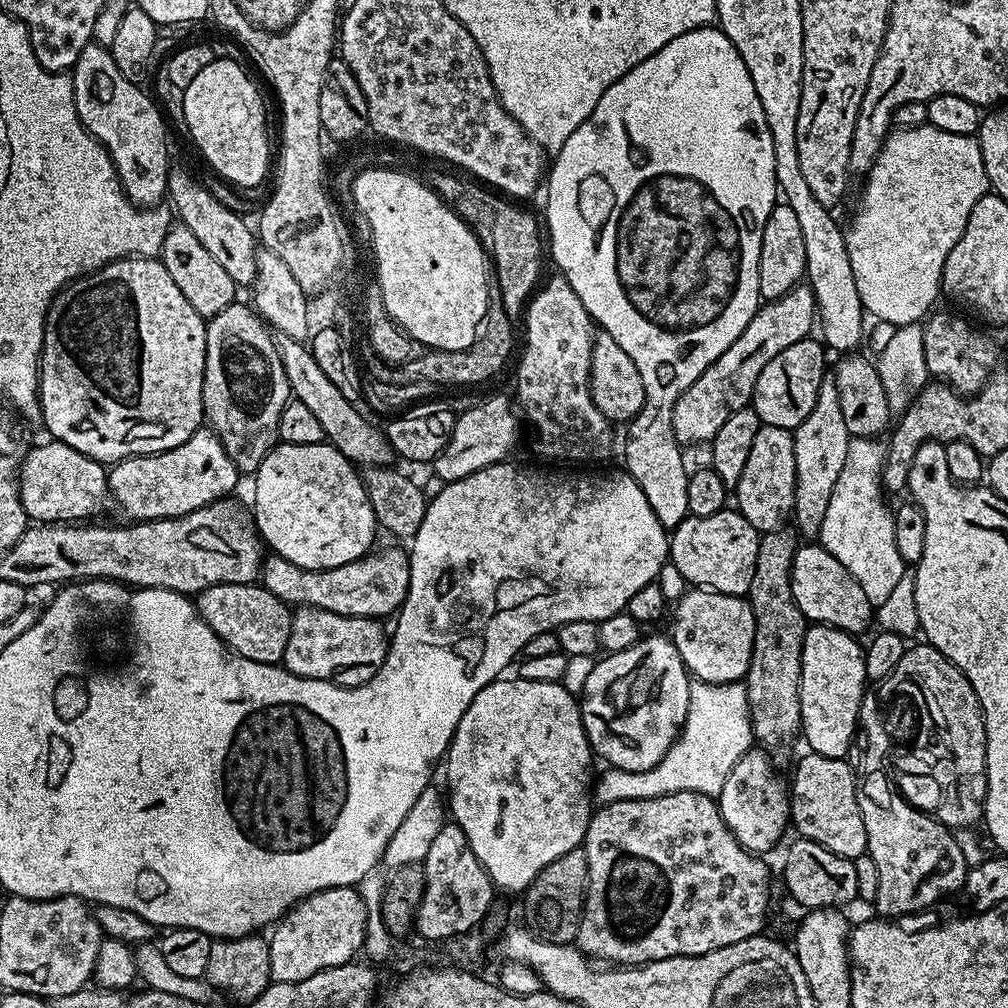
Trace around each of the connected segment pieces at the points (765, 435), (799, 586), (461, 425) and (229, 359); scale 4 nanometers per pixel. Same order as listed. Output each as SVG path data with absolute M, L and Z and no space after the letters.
M763 425L758 434L754 434L754 446L750 446L750 455L746 457L746 466L742 469L734 489L734 504L738 511L754 526L757 532L775 532L785 519L789 519L794 502L794 442L792 432L778 426Z
M804 542L799 545L792 563L792 593L798 610L802 610L805 620L812 624L831 624L843 632L861 634L872 620L874 606L866 598L866 590L819 542Z
M492 396L473 408L468 408L457 415L454 430L450 434L450 442L442 450L442 454L434 461L434 475L445 482L461 480L491 464L499 464L509 459L508 452L516 448L520 440L522 420L517 409L504 396Z
M236 304L226 306L222 314L213 316L207 321L208 357L204 367L202 402L207 427L216 433L226 454L230 454L230 462L234 462L234 466L241 474L255 474L262 466L266 454L270 454L270 450L276 447L280 440L278 418L282 418L282 410L289 400L293 399L293 395L268 324L251 307L240 307Z

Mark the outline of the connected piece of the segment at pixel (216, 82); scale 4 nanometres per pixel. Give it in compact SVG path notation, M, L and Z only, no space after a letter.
M213 58L210 66L206 66L194 77L194 82L184 89L185 120L183 127L188 128L198 151L204 160L224 180L237 184L240 188L256 188L264 179L269 179L268 144L270 137L266 134L264 115L266 107L256 84L244 73L243 63L225 58Z

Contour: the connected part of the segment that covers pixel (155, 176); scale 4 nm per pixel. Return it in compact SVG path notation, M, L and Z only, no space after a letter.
M96 43L84 47L70 75L80 125L110 154L116 176L129 200L137 206L159 205L168 191L170 171L169 125L161 105L151 95L148 97L141 85L130 82L118 70L111 51Z

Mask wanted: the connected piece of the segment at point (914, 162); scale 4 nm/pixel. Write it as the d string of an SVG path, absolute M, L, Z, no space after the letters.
M923 124L917 128L896 128L889 131L884 139L884 145L880 148L880 153L876 155L876 160L872 163L872 169L866 174L868 180L864 184L864 193L860 196L860 205L856 208L856 213L852 216L852 225L847 225L846 235L848 238L848 253L850 254L850 270L854 270L854 282L858 282L858 294L864 303L865 313L869 317L877 316L880 320L885 320L891 326L901 324L920 324L933 311L932 303L936 300L936 295L941 295L942 285L940 279L944 273L944 263L954 250L954 242L962 238L962 230L966 230L966 222L970 218L970 210L974 210L974 202L978 198L989 195L990 187L983 165L982 150L976 136L966 134L946 134L946 130L938 130L933 124Z

